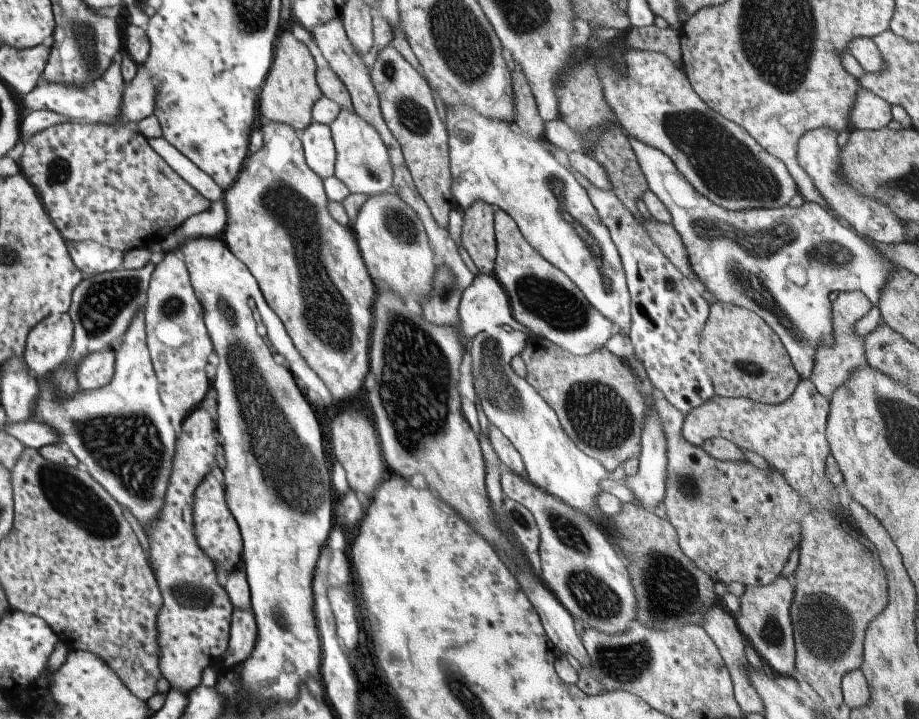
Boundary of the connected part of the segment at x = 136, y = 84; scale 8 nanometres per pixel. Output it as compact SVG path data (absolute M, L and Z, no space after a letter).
M140 66L137 76L127 86L122 118L126 119L129 125L137 125L154 114L157 94L152 78L145 74L143 66Z

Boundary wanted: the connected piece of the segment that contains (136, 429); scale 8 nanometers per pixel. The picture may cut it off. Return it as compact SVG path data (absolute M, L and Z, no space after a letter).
M137 311L128 324L117 354L117 372L113 380L103 388L80 391L67 399L58 392L56 376L63 370L71 356L74 343L74 318L69 313L51 315L30 332L23 358L26 364L36 368L41 386L40 397L35 404L36 419L45 421L56 428L62 441L66 442L75 456L85 464L87 470L125 506L136 518L145 532L149 525L158 522L163 505L166 505L166 492L169 489L170 476L174 468L174 456L177 452L179 438L178 424L167 410L163 394L150 355L146 333L146 311Z

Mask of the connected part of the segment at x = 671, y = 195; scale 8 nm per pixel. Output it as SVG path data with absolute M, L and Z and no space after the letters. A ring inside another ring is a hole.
M631 137L628 141L646 184L670 212L670 225L684 244L691 272L698 279L698 287L711 293L715 302L743 307L757 314L779 337L800 380L809 379L815 351L820 346L831 345L833 341L829 292L858 290L875 306L880 290L897 267L881 258L863 239L858 238L857 233L818 204L804 201L799 207L785 205L774 209L725 210L701 196L658 148Z

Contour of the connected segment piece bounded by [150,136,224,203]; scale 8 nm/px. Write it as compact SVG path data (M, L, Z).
M164 136L150 140L151 146L184 178L191 183L205 198L212 203L224 198L224 190L200 166L197 166L187 155L173 146Z

